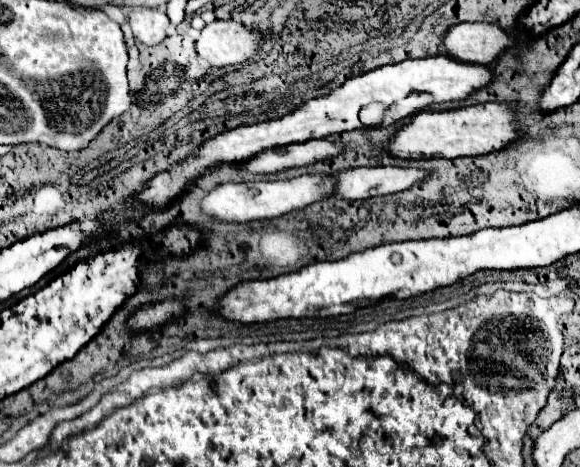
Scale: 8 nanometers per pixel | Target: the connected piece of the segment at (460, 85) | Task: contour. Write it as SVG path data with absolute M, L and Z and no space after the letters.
M445 54L423 58L423 60L403 60L399 64L389 64L375 68L367 74L349 78L341 88L333 90L329 96L321 96L315 100L309 100L301 104L295 112L279 118L269 120L253 126L239 126L235 130L223 132L217 138L203 144L201 150L197 150L195 156L187 158L185 162L179 162L169 172L157 174L149 186L133 196L139 202L143 202L147 208L161 208L165 200L177 196L185 184L193 182L197 176L201 176L205 170L219 166L223 162L243 162L255 156L261 150L275 148L275 146L287 146L293 142L307 142L313 138L325 138L329 134L341 134L347 130L363 128L359 122L359 110L371 102L383 102L389 106L389 112L383 120L383 126L391 126L397 120L411 118L419 112L423 112L431 104L443 104L443 102L461 102L469 98L473 92L485 88L495 80L495 74L489 70L489 66L483 64L467 64L467 62L455 62L455 58L447 58Z

